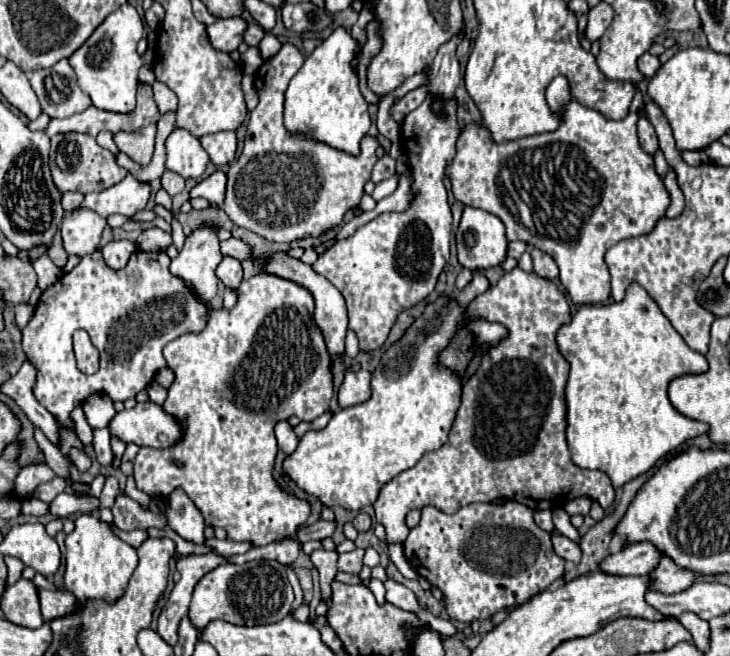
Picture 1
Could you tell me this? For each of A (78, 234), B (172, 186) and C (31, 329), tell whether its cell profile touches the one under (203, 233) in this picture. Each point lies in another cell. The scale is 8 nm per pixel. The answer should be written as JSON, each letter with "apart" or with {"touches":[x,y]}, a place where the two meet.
{"A":"apart","B":"apart","C":{"touches":[186,283]}}

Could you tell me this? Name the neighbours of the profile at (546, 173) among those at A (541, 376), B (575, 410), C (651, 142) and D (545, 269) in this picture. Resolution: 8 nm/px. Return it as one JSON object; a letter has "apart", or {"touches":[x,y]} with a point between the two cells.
{"A":{"touches":[565,294]},"B":{"touches":[592,303]},"C":{"touches":[638,138]},"D":{"touches":[548,255]}}

